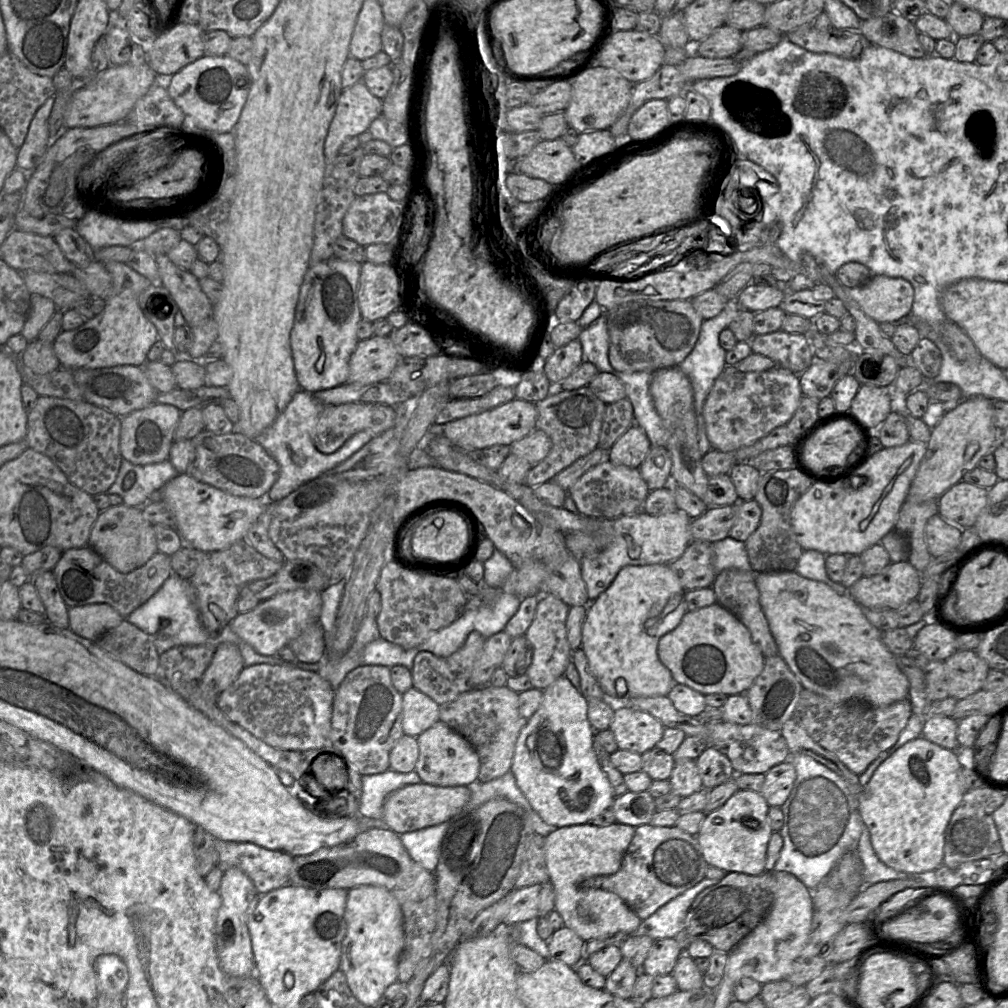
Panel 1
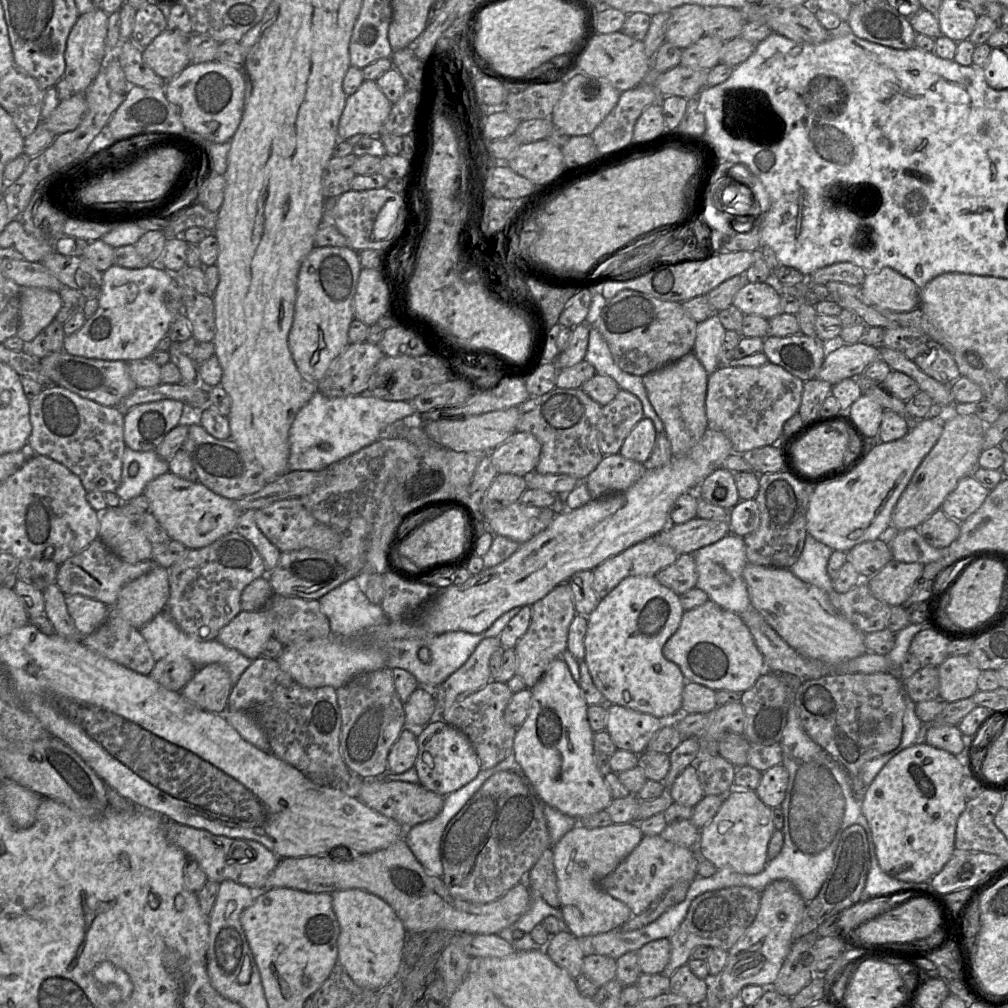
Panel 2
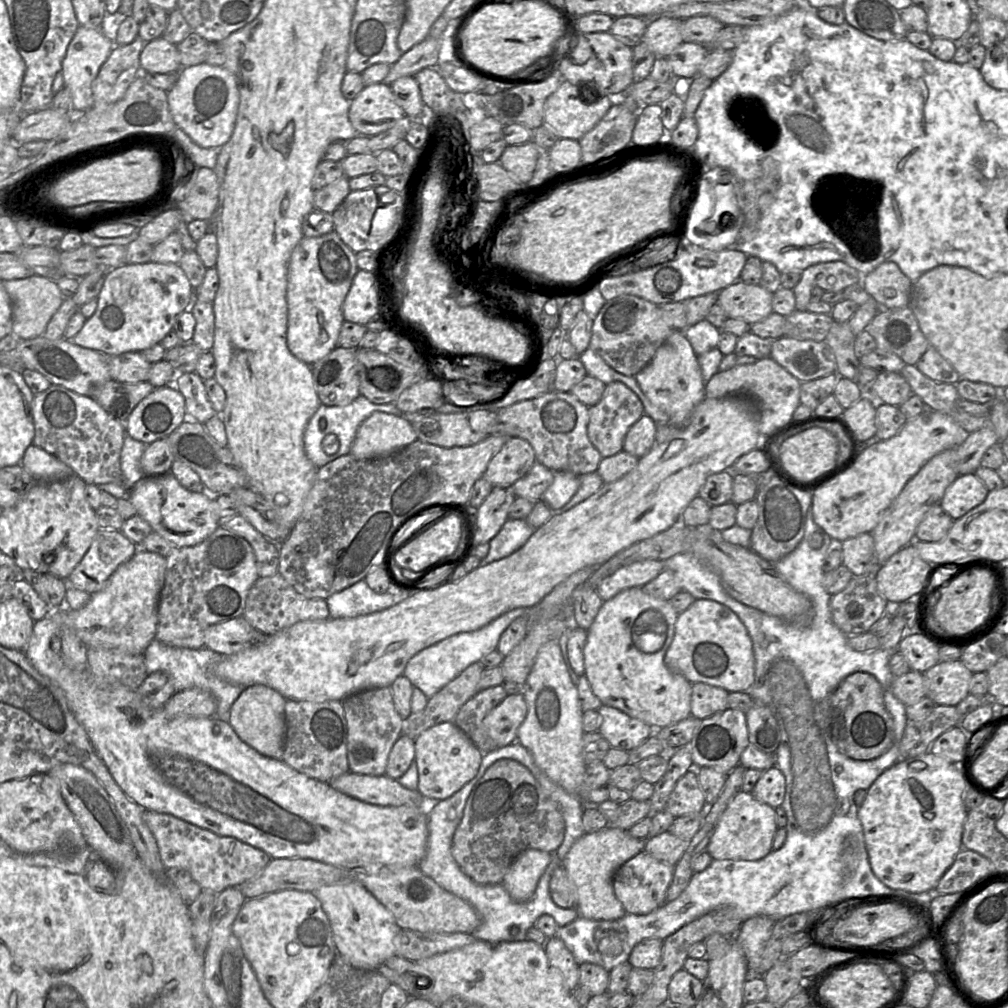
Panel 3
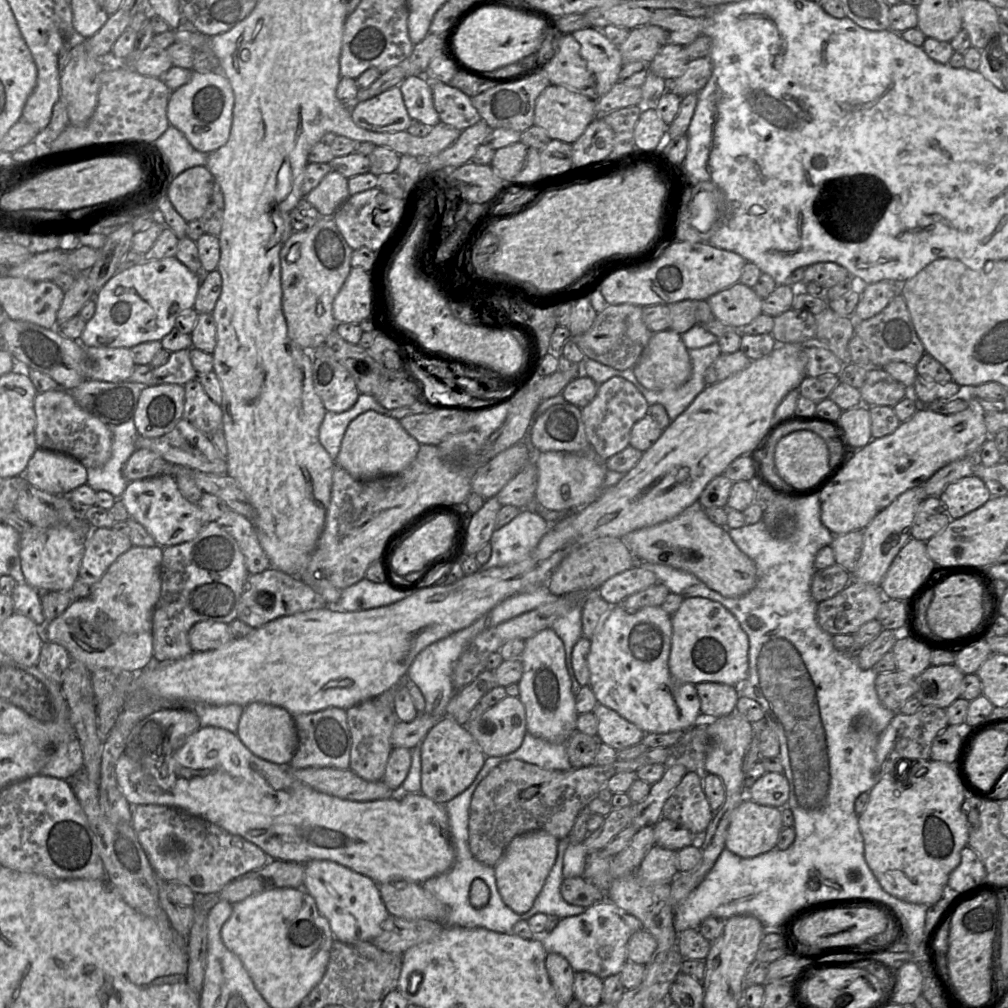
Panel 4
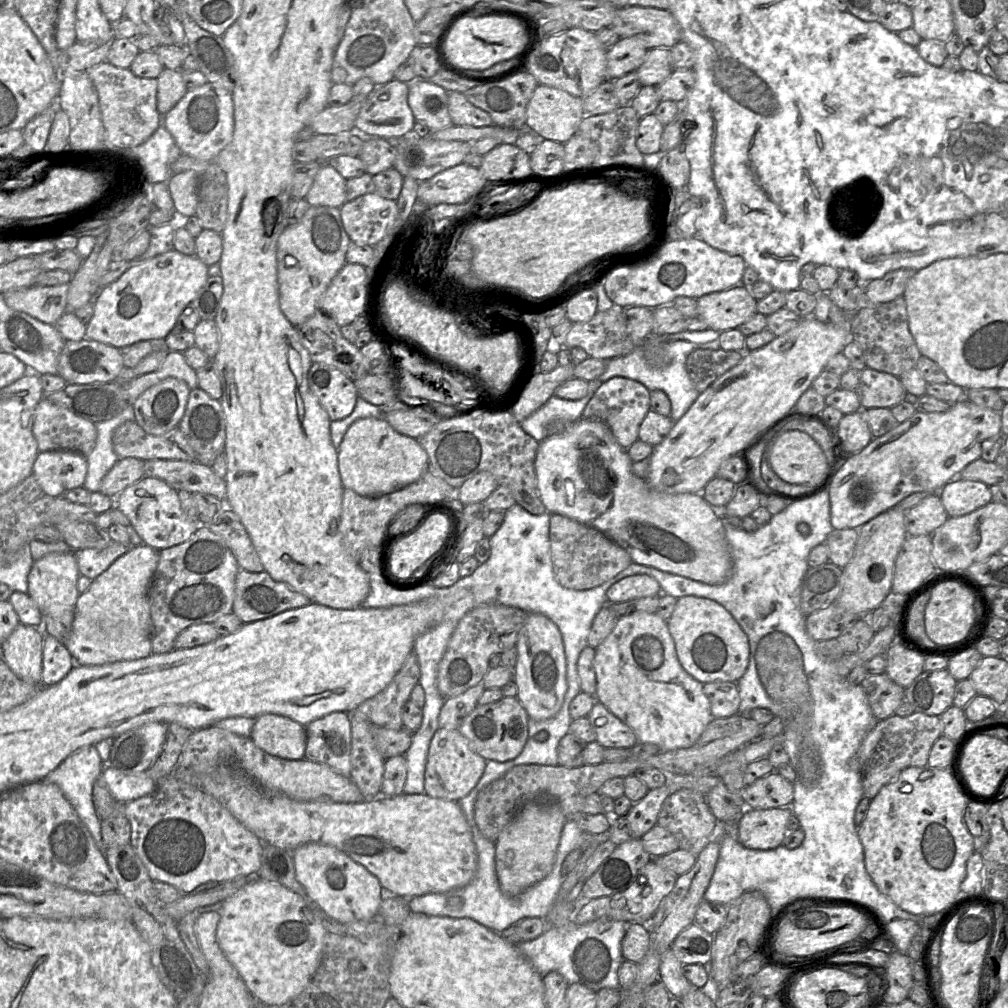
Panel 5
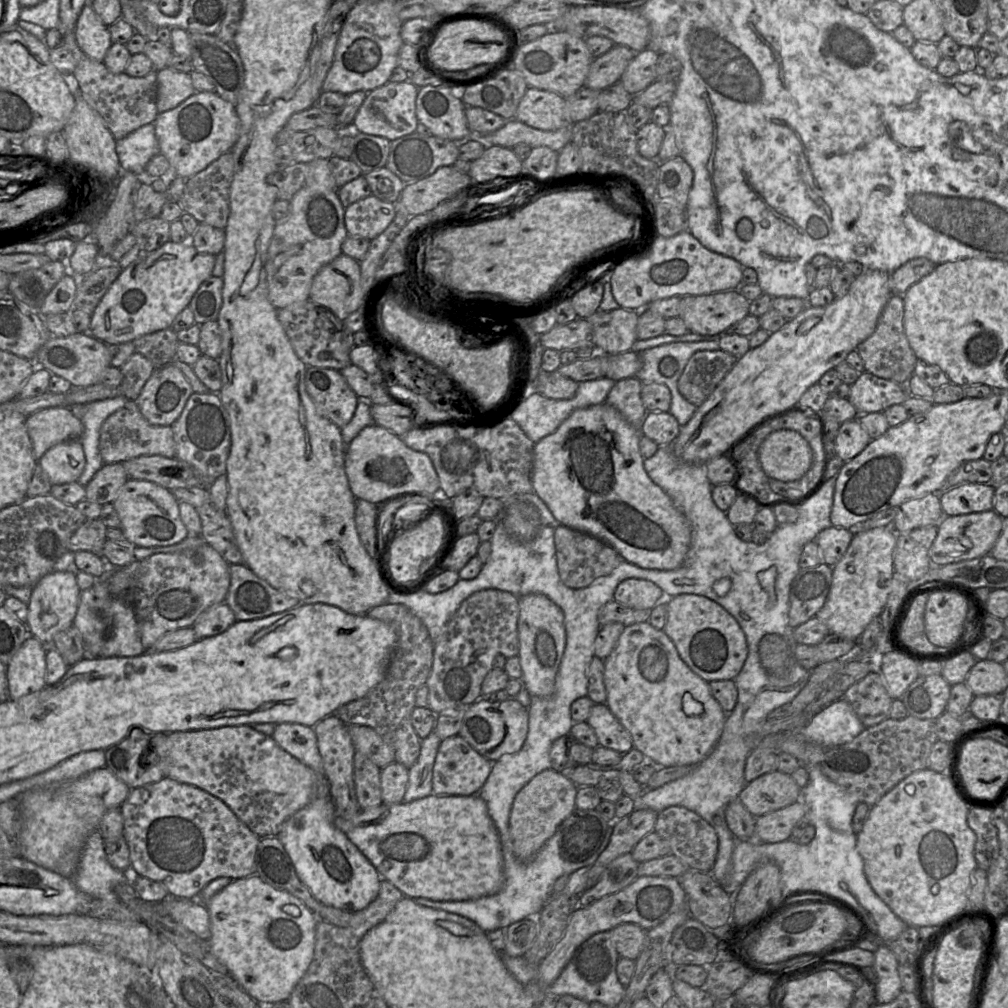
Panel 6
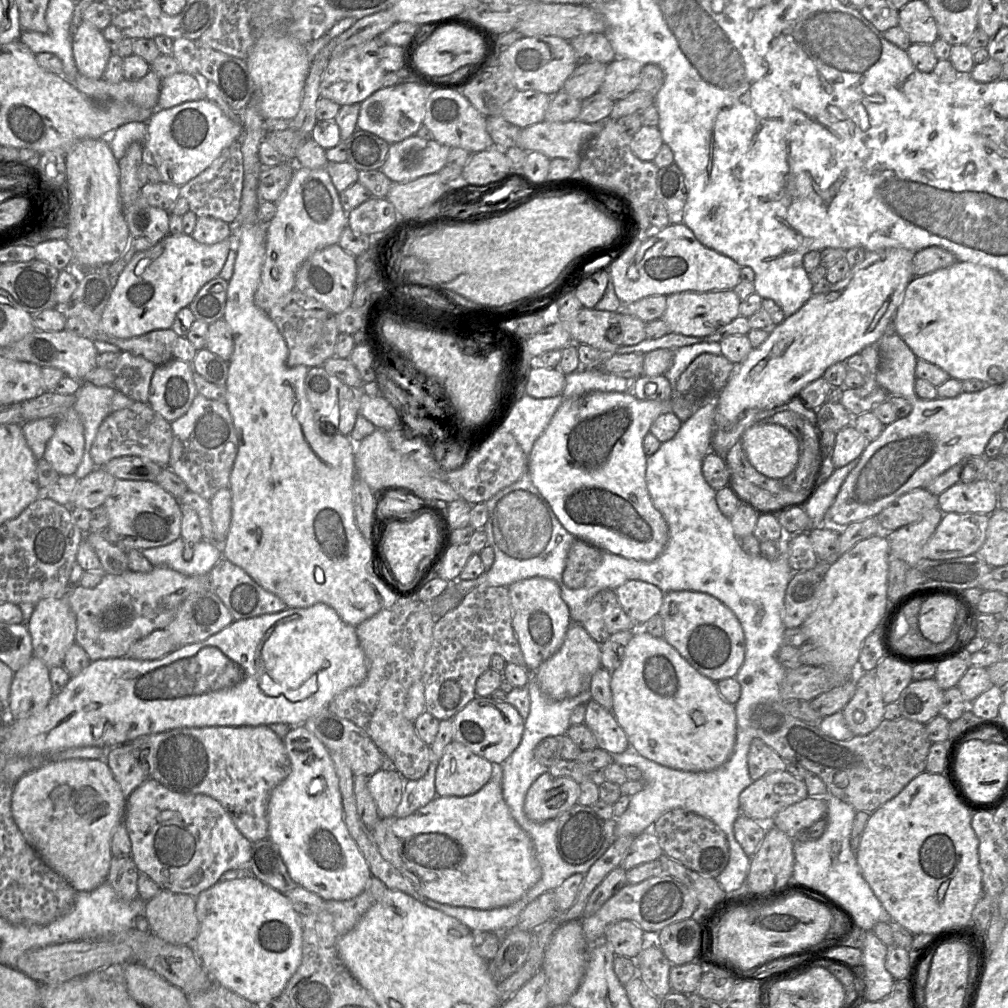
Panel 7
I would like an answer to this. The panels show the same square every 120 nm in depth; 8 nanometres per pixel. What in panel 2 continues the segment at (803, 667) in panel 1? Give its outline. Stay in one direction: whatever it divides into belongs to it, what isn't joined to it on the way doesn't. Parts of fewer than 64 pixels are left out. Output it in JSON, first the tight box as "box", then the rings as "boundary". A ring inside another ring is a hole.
{"box":[743,563,865,665],"boundary":[[[747,563],[743,570],[749,598],[756,609],[796,652],[826,665],[838,665],[865,653],[865,635],[833,606],[820,588],[802,581],[789,569]]]}

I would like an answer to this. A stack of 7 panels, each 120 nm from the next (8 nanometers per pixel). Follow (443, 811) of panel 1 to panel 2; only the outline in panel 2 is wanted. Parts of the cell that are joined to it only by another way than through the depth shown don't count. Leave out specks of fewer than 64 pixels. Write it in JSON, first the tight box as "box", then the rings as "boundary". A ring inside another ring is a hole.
{"box":[358,779,445,828],"boundary":[[[364,779],[358,792],[358,799],[370,809],[395,820],[404,828],[412,828],[437,816],[443,807],[444,798],[445,796],[424,788],[420,783],[382,779]]]}

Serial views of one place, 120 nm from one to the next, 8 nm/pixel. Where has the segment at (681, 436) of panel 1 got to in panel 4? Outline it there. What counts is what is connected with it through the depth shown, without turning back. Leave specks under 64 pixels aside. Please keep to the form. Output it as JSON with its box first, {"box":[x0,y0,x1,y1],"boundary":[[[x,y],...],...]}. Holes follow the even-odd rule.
{"box":[633,329,692,392],"boundary":[[[671,329],[653,333],[633,367],[633,373],[644,387],[655,392],[684,384],[691,376],[692,363],[689,349],[683,343],[681,335]]]}

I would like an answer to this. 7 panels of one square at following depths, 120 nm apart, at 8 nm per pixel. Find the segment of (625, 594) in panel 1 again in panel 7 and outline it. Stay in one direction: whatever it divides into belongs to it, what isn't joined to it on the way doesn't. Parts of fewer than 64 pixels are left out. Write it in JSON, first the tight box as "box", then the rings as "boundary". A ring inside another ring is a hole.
{"box":[610,628,737,772],"boundary":[[[643,628],[635,630],[633,637],[625,647],[620,666],[611,673],[610,686],[613,697],[613,707],[611,712],[616,718],[618,724],[626,733],[629,745],[635,748],[641,756],[660,765],[681,771],[707,772],[722,766],[733,753],[737,733],[735,705],[730,704],[723,699],[719,693],[717,682],[698,672],[664,638],[654,637],[647,633]]]}

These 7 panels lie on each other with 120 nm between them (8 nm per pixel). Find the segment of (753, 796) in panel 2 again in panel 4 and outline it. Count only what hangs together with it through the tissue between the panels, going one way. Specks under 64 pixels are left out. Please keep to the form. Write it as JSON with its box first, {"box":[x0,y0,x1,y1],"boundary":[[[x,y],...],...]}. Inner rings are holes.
{"box":[725,798,782,858],"boundary":[[[745,798],[732,812],[725,848],[750,858],[776,848],[782,824],[781,809]]]}

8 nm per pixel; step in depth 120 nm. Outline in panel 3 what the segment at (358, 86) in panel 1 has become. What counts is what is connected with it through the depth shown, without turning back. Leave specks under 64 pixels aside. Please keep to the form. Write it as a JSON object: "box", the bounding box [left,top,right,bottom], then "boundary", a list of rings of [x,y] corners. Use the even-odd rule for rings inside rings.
{"box":[349,83,405,136],"boundary":[[[377,83],[365,86],[363,90],[350,102],[349,120],[360,135],[375,136],[393,127],[405,116],[404,110],[396,103],[390,85]]]}

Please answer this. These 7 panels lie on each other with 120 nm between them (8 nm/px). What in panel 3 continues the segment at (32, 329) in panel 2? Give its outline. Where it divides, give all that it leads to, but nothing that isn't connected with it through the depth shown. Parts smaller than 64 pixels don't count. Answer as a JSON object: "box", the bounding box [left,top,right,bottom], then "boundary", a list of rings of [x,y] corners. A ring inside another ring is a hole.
{"box":[3,274,64,340],"boundary":[[[32,274],[22,279],[4,280],[3,285],[13,305],[12,334],[19,340],[43,335],[50,319],[63,303],[64,296],[54,279]]]}

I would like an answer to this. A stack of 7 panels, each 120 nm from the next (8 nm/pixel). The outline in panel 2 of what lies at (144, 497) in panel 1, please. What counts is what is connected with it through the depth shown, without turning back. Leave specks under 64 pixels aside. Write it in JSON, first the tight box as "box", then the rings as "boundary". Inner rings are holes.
{"box":[114,447,169,503],"boundary":[[[125,447],[120,485],[114,491],[123,503],[143,493],[146,485],[169,471],[169,461],[153,451],[135,451]]]}

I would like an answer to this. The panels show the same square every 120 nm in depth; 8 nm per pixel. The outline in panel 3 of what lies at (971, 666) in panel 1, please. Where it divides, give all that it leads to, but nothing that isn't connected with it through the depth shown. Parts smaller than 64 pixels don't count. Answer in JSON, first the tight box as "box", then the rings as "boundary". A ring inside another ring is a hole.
{"box":[923,659,972,706],"boundary":[[[960,659],[939,661],[923,673],[926,697],[936,705],[956,706],[970,694],[972,674]]]}

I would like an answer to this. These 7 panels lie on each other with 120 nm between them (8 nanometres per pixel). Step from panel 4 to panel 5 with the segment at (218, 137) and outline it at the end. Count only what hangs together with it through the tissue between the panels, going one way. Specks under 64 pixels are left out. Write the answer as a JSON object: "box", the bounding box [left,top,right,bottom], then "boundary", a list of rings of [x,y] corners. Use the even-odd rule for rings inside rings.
{"box":[164,82,234,161],"boundary":[[[207,82],[188,90],[183,98],[164,115],[166,129],[182,154],[208,161],[214,159],[233,139],[234,104],[232,92]]]}

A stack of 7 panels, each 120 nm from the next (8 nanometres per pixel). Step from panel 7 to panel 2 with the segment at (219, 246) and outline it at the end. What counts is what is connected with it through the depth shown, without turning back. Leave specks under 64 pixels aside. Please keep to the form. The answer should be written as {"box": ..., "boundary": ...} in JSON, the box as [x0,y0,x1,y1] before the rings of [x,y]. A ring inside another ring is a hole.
{"box":[63,265,182,361],"boundary":[[[112,265],[103,272],[102,292],[96,312],[85,324],[71,335],[66,335],[63,350],[67,353],[90,359],[132,361],[149,358],[159,341],[169,335],[173,316],[166,307],[167,299],[182,301],[181,291],[174,275],[160,265],[149,265],[141,269],[128,269]]]}

